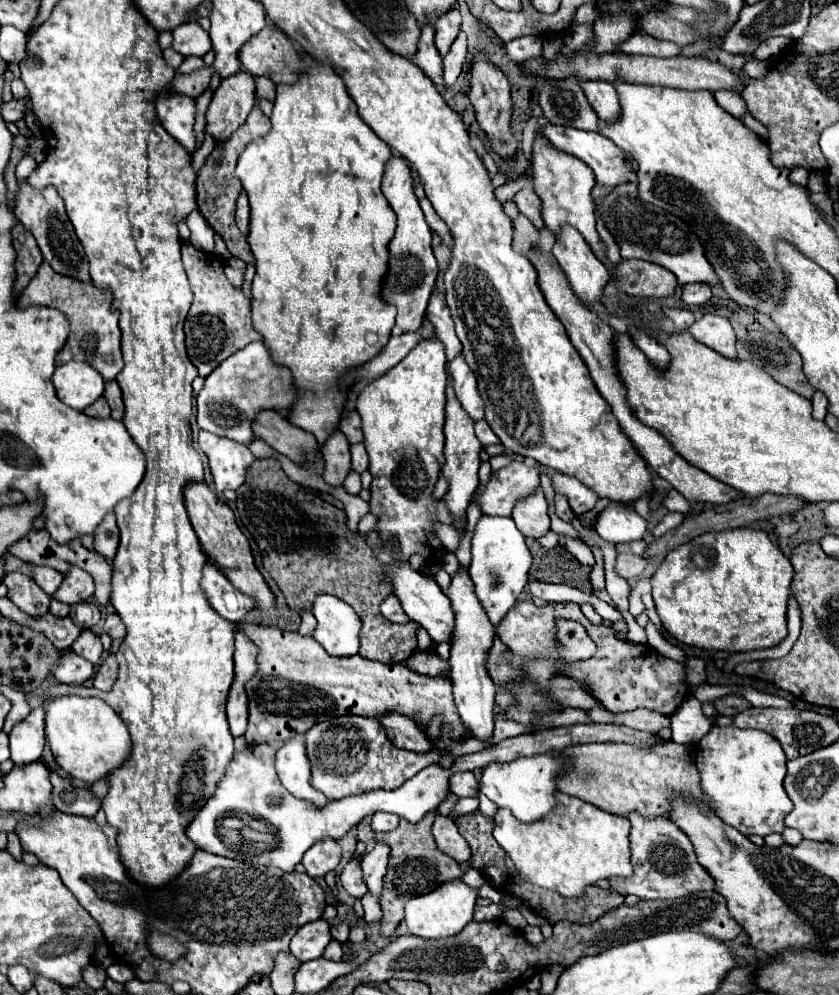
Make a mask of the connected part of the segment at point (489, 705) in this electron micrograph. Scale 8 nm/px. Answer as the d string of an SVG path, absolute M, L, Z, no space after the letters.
M460 565L458 573L452 575L450 587L446 589L446 597L452 603L454 611L454 629L452 629L452 641L450 641L450 681L452 681L452 693L454 693L454 703L458 709L458 715L462 723L466 725L468 733L482 741L484 747L490 747L492 733L494 733L494 707L496 707L496 685L488 675L486 661L496 637L494 625L488 619L480 599L476 597L474 583L466 571L466 567Z

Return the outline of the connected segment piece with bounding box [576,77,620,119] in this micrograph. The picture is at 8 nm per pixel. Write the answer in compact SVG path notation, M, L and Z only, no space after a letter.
M576 77L576 83L582 87L586 93L588 101L592 103L594 111L598 113L600 119L612 119L620 107L616 107L616 89L608 81L590 81L590 79L580 79Z

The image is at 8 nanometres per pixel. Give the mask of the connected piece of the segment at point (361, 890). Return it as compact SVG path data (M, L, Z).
M352 859L352 861L344 867L344 871L342 871L342 875L340 875L340 883L342 883L342 887L344 887L352 897L356 897L356 899L360 899L360 897L366 893L366 885L364 885L364 881L362 881L360 863L358 863L356 859Z

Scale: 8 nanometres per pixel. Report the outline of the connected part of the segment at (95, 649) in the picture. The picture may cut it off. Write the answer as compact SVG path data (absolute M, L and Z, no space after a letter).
M84 629L84 631L80 633L80 639L76 639L76 643L74 643L70 649L72 649L76 655L84 657L86 661L90 661L92 665L98 663L100 655L102 655L102 651L104 651L98 635L94 635L94 633L88 631L88 629Z

